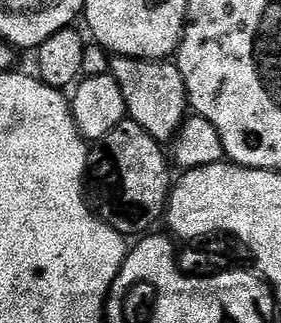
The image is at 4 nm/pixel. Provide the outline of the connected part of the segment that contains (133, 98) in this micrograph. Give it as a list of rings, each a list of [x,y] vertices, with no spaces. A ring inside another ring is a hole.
[[[115,56],[111,58],[109,72],[121,87],[121,96],[125,96],[127,118],[141,124],[141,128],[145,128],[145,132],[160,144],[170,143],[189,114],[185,82],[178,65],[171,60],[150,62],[144,58]]]

